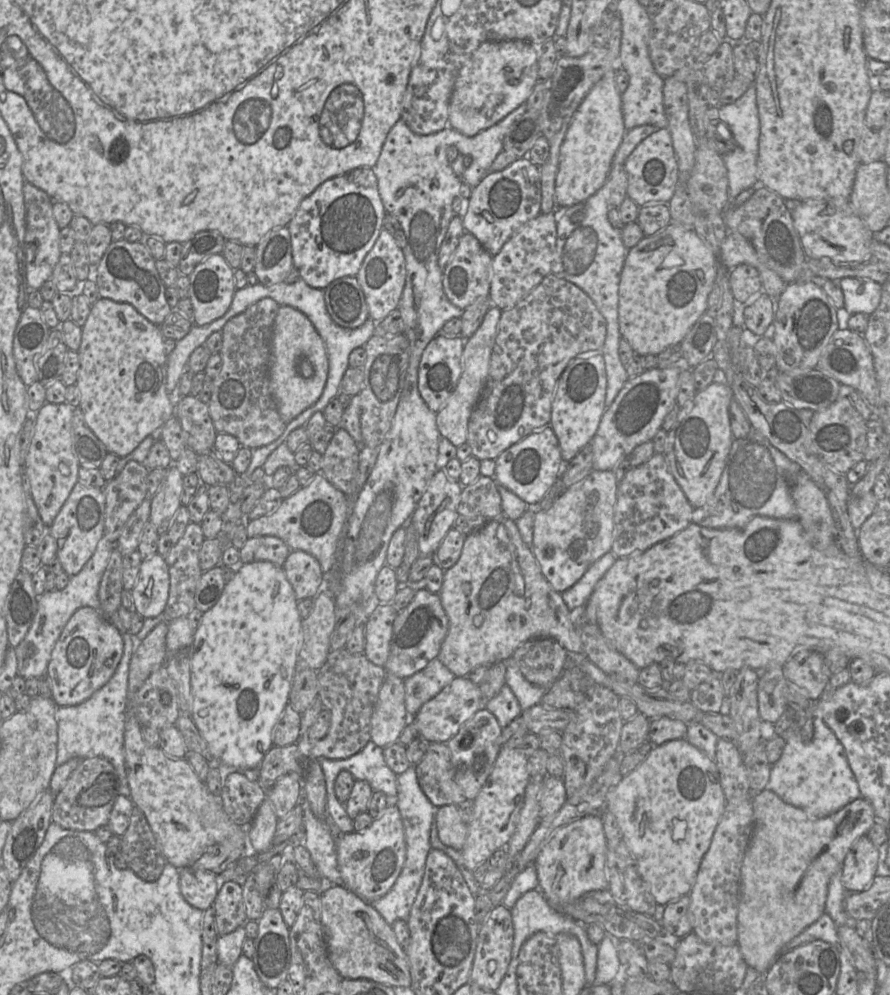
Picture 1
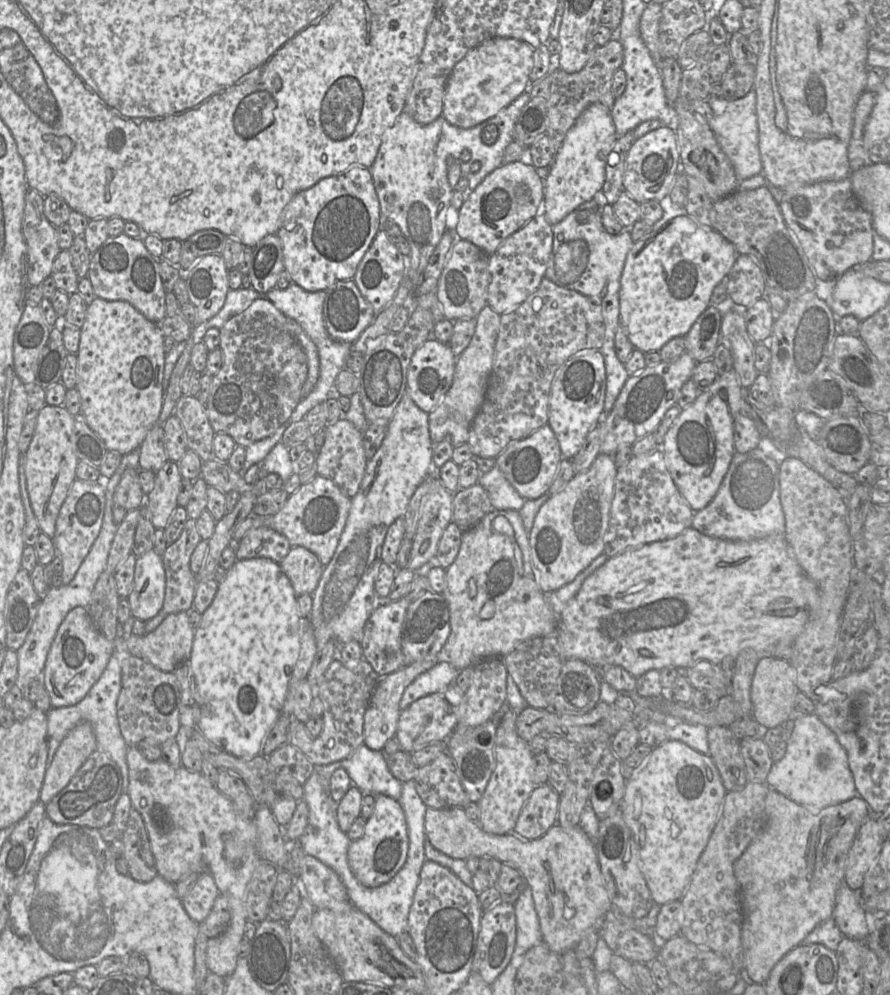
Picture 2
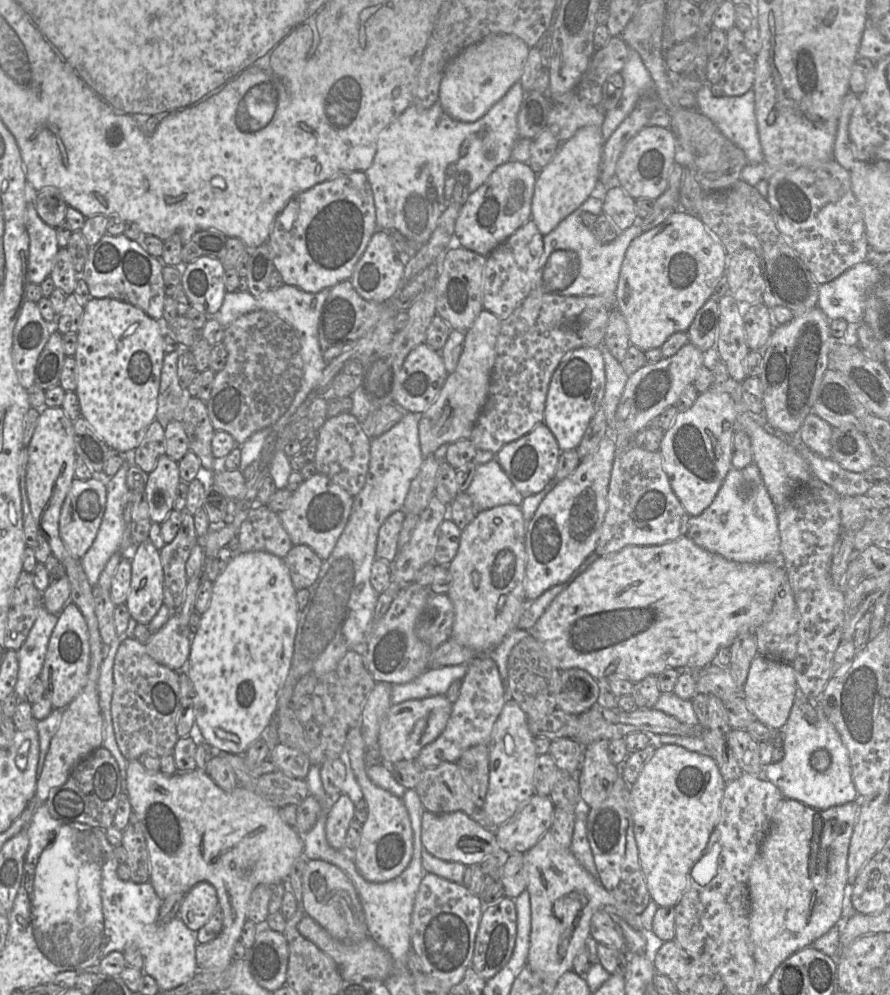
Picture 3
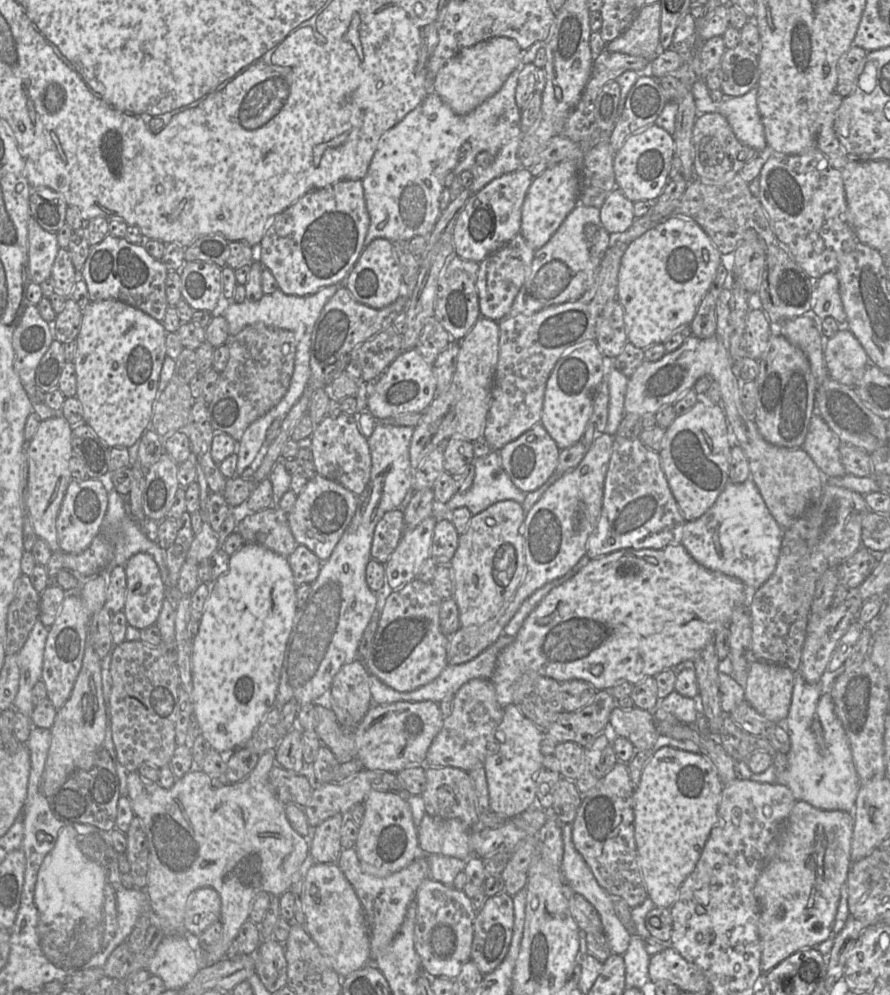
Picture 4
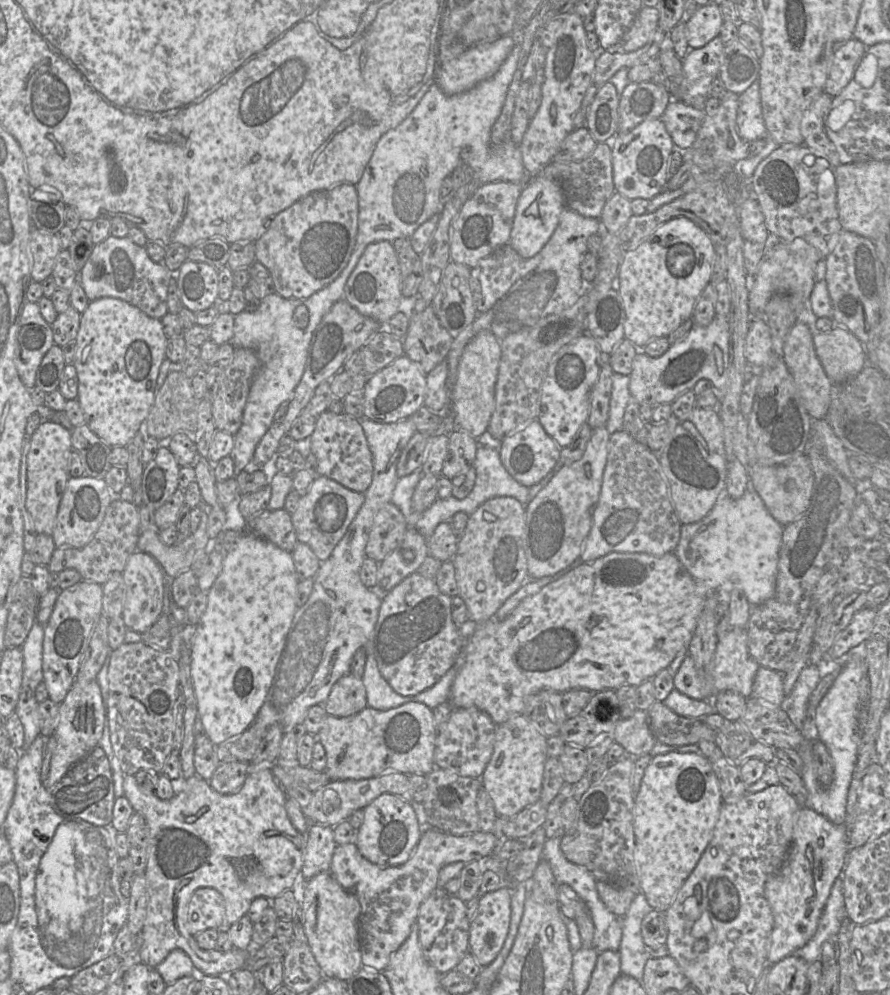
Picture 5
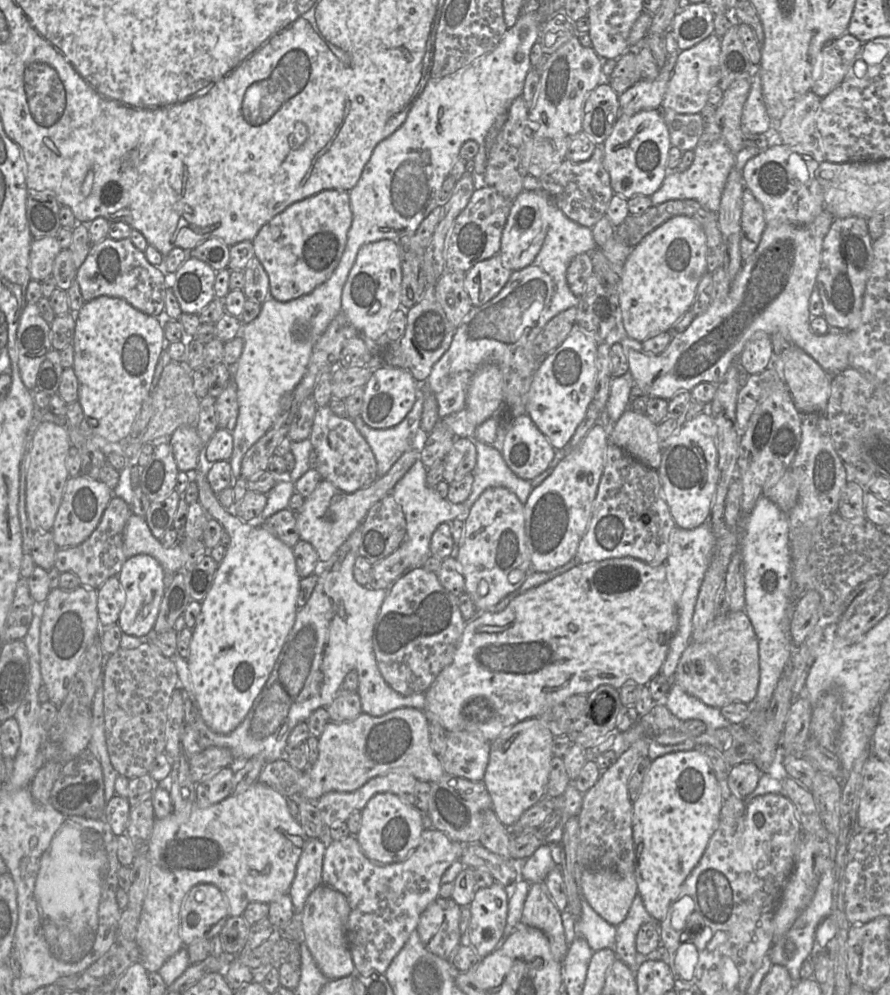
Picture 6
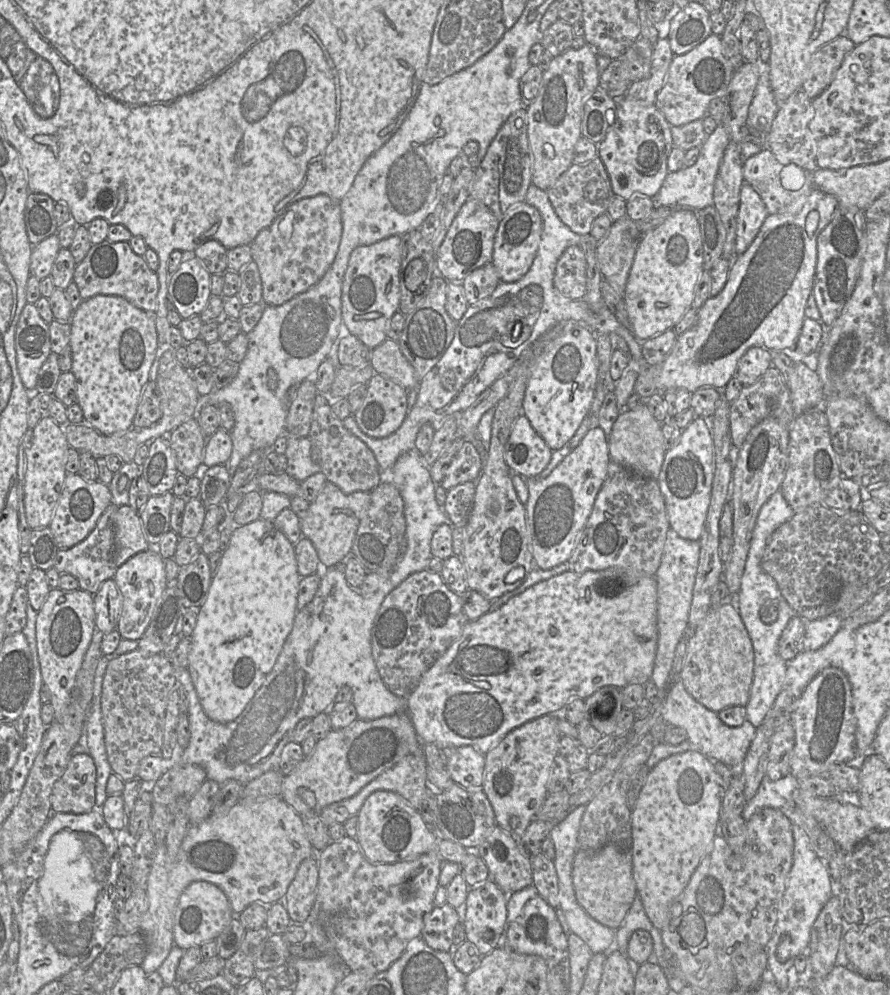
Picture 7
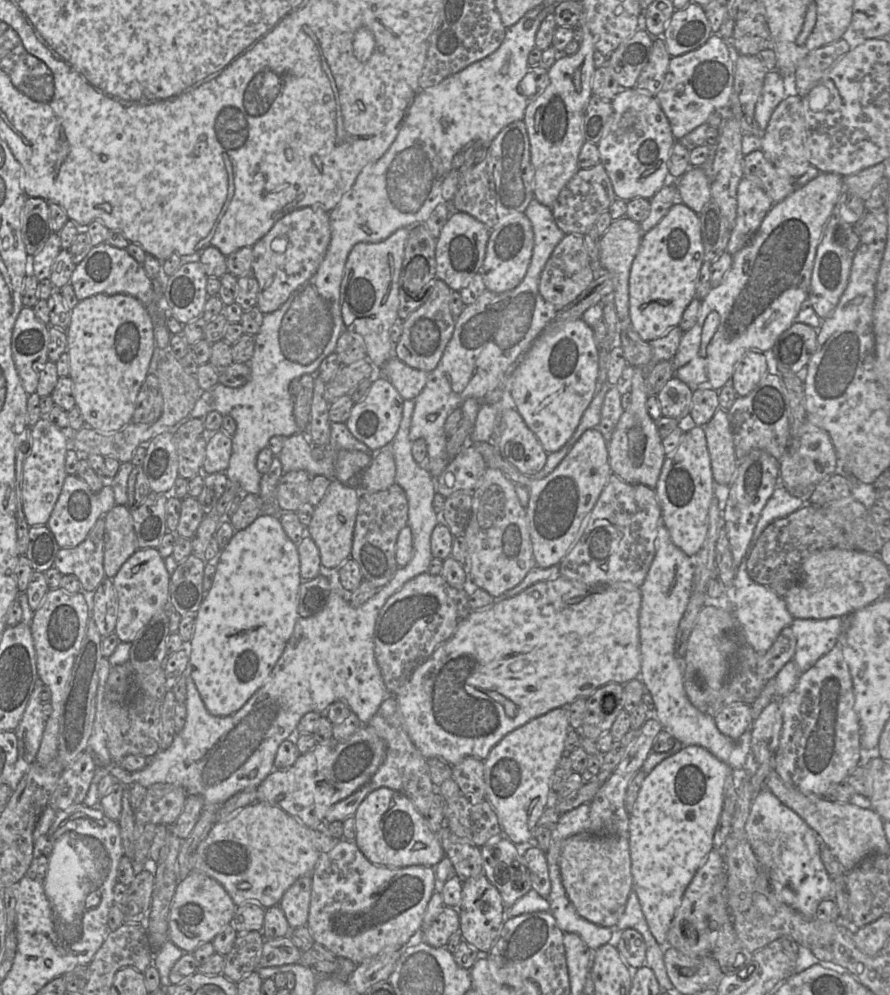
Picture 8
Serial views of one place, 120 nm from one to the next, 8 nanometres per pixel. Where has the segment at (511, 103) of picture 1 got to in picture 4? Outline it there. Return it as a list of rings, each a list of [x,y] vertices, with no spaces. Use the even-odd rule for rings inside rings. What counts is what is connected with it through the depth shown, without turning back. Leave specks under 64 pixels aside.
[[[493,37],[461,49],[440,68],[432,91],[458,115],[467,115],[500,90],[508,76],[521,66],[522,50],[515,40]]]

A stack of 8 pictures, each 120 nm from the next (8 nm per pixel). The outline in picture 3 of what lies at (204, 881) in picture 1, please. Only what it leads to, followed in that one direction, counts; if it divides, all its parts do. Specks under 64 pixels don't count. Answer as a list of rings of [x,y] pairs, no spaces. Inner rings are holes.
[[[199,882],[186,894],[178,916],[193,932],[197,932],[212,917],[218,908],[216,889],[208,882]]]

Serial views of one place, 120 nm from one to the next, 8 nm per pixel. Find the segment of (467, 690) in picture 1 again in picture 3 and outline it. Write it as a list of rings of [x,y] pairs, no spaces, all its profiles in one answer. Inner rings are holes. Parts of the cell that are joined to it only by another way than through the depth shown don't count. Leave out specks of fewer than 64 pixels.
[[[446,695],[392,704],[379,729],[378,747],[383,763],[389,765],[400,760],[415,760],[421,749],[443,732],[451,715],[452,705]]]

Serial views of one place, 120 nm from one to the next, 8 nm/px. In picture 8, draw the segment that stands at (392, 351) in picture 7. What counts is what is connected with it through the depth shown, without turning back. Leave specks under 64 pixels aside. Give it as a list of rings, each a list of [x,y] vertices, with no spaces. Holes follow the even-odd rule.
[[[395,354],[382,366],[381,374],[397,389],[403,399],[414,400],[426,385],[428,374],[402,362]]]

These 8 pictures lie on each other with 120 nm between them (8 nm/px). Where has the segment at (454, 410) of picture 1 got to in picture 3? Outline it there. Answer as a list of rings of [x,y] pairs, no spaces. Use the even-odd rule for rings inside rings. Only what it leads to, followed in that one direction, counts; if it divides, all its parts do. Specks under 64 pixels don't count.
[[[482,309],[465,332],[464,347],[455,370],[448,374],[435,401],[420,415],[419,441],[424,457],[433,455],[444,443],[470,439],[488,397],[500,326],[501,320],[494,313]]]

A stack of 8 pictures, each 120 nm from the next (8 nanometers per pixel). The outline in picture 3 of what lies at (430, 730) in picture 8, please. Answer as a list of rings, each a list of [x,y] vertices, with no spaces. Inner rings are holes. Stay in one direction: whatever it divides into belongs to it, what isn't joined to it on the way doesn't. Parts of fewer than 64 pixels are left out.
[[[687,535],[661,545],[627,546],[595,560],[555,597],[543,615],[528,631],[542,644],[550,663],[559,670],[580,668],[587,671],[596,680],[619,676],[635,684],[649,675],[658,676],[669,668],[701,669],[711,664],[720,648],[730,647],[738,635],[753,632],[765,621],[772,610],[778,589],[786,580],[788,580],[788,576],[781,559],[761,563],[734,562],[697,546]]]

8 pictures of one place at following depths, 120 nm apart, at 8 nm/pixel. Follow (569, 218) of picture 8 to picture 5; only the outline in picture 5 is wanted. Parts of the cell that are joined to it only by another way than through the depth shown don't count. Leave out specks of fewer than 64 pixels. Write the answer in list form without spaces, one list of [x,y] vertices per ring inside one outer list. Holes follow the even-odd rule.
[[[611,136],[605,142],[597,143],[593,153],[580,161],[550,161],[537,174],[529,174],[532,177],[545,177],[557,181],[564,194],[566,207],[576,211],[580,215],[589,218],[600,219],[604,205],[615,192],[613,182],[613,167],[612,167],[612,148],[615,143],[615,136]]]

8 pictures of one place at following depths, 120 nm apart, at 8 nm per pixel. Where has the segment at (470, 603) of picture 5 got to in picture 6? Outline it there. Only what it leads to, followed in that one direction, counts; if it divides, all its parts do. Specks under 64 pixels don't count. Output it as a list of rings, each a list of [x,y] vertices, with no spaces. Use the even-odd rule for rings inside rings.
[[[489,487],[479,496],[465,518],[465,531],[462,541],[457,546],[455,558],[465,579],[465,593],[470,596],[478,613],[490,612],[490,609],[504,597],[522,586],[526,577],[518,583],[512,584],[508,581],[508,574],[512,570],[522,570],[526,572],[526,576],[533,571],[526,544],[524,504],[516,494],[504,487]]]

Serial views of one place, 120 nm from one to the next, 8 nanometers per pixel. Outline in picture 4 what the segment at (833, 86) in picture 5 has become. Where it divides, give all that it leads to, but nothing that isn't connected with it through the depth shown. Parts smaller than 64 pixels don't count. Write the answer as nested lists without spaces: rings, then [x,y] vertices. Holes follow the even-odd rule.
[[[852,45],[839,59],[835,92],[842,97],[850,95],[858,85],[858,78],[867,60],[868,52]]]

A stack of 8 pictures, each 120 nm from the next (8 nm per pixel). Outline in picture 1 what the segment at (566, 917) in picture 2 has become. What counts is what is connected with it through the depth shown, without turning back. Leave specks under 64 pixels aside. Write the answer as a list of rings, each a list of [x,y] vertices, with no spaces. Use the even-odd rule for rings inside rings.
[[[449,804],[435,811],[435,823],[441,842],[448,847],[461,851],[467,839],[467,824],[461,819],[458,805]],[[601,814],[588,815],[553,832],[539,851],[533,865],[539,890],[553,909],[568,905],[584,893],[608,889],[607,841]]]

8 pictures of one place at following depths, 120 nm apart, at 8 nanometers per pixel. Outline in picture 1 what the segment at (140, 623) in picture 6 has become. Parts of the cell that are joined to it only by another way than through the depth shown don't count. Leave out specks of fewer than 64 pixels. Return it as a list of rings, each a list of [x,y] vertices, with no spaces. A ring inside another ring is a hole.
[[[158,553],[144,559],[137,581],[131,590],[135,611],[144,619],[157,617],[165,609],[170,588],[169,569]]]

